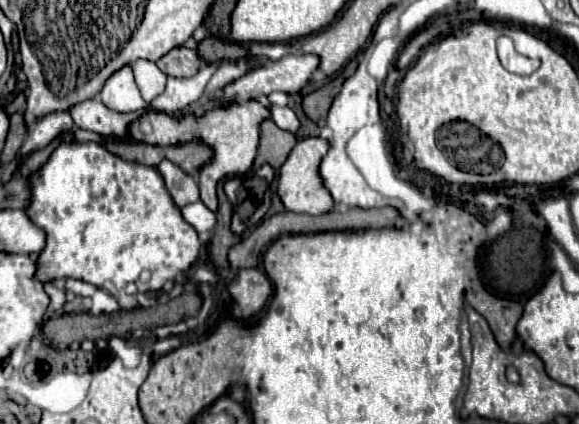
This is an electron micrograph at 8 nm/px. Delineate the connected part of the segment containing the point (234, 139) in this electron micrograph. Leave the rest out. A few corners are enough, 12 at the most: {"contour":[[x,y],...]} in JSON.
{"contour":[[228,103],[180,119],[150,109],[128,125],[148,145],[204,141],[200,199],[250,171],[268,107]]}

